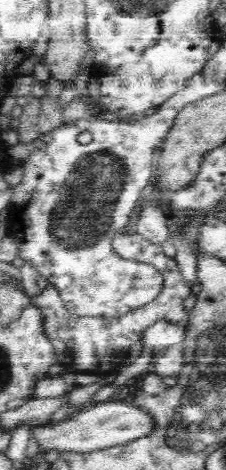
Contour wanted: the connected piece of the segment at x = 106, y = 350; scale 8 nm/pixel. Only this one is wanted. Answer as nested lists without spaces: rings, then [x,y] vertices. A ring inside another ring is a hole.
[[[130,225],[126,234],[117,233],[112,240],[114,252],[130,261],[150,264],[163,277],[162,289],[157,298],[142,307],[123,312],[118,316],[73,315],[70,314],[60,297],[59,289],[49,284],[31,304],[41,311],[42,332],[46,340],[53,345],[59,364],[74,372],[94,373],[103,377],[112,376],[122,363],[130,356],[130,346],[140,340],[142,332],[153,323],[167,322],[187,326],[190,312],[185,309],[183,300],[191,294],[191,287],[185,282],[176,259],[163,253],[161,244],[152,243],[135,231]]]

